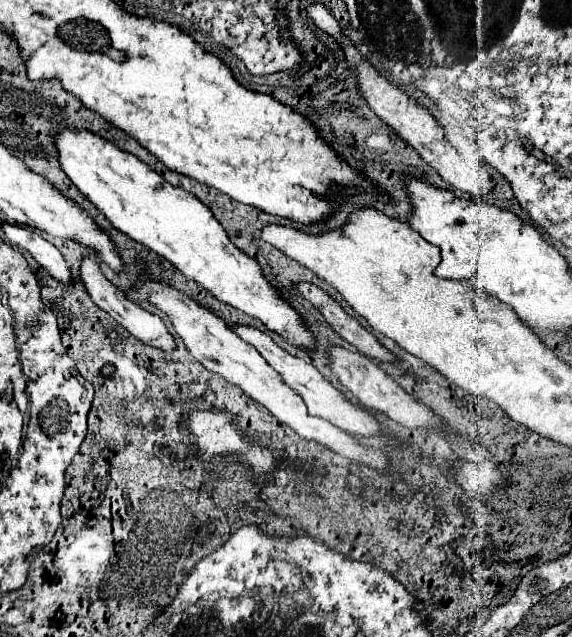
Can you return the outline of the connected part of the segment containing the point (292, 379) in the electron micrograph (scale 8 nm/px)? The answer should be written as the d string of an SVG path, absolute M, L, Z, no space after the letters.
M234 324L234 326L230 326L230 328L232 328L244 342L252 344L252 346L266 358L266 362L280 374L280 378L282 378L292 390L296 390L296 392L302 396L302 400L306 402L308 412L310 412L312 416L326 418L328 422L336 424L338 428L342 428L344 432L354 434L354 436L356 436L356 434L372 436L372 434L380 434L380 432L382 432L380 424L368 414L368 410L362 410L360 406L354 406L352 402L348 402L348 400L344 398L344 394L342 394L340 390L336 390L312 364L306 364L304 360L294 358L294 356L288 354L286 350L282 350L266 332L254 328L254 326L246 326L246 324Z

